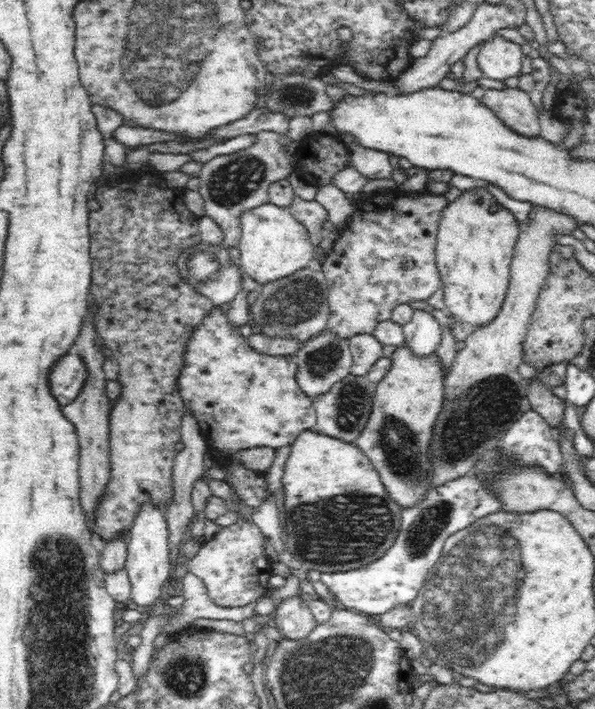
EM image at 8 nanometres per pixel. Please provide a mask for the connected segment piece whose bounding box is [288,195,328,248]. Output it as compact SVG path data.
M298 195L294 204L291 204L288 209L290 212L294 212L294 216L298 216L298 220L302 220L315 248L320 246L321 241L325 238L322 224L328 222L328 211L318 201L300 200Z

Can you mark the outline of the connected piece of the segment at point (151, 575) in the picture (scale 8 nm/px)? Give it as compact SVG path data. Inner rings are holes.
M148 501L146 505L140 505L136 513L134 523L128 531L127 559L125 571L132 585L132 594L129 599L138 606L152 606L158 598L164 598L162 588L172 579L172 566L169 559L169 529L166 523L166 512L162 506L154 505Z

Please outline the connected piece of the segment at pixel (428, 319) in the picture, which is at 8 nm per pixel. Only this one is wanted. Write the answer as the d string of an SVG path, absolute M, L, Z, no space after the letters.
M414 310L410 322L402 325L405 344L414 356L430 356L437 352L442 338L442 328L431 313Z

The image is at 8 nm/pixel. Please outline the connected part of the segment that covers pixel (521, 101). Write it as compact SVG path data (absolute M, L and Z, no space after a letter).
M486 89L482 103L497 114L498 119L522 136L539 136L541 124L536 106L522 89Z

